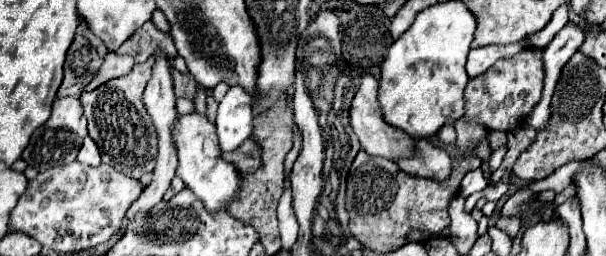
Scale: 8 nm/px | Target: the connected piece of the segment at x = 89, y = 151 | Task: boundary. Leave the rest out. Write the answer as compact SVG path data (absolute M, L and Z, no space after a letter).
M87 136L81 150L79 150L79 156L77 156L79 162L83 164L89 164L89 166L99 166L101 164L101 154L97 150L97 144Z

